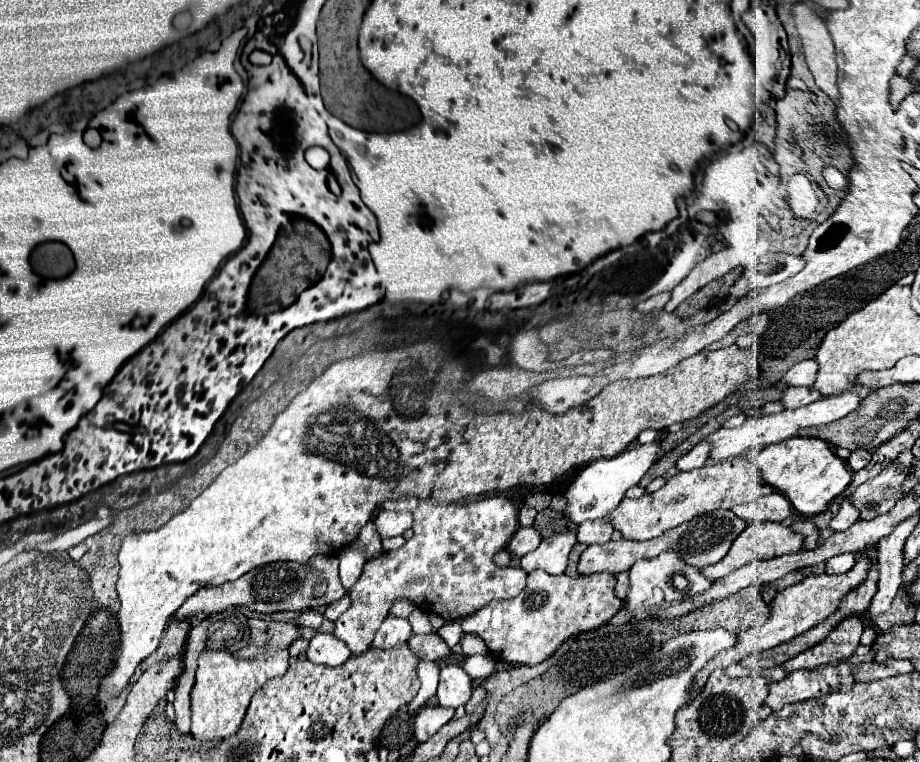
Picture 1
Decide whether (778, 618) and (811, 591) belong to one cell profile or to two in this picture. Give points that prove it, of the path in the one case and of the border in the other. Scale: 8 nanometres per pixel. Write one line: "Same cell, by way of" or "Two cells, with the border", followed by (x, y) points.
Same cell, by way of (795, 603)

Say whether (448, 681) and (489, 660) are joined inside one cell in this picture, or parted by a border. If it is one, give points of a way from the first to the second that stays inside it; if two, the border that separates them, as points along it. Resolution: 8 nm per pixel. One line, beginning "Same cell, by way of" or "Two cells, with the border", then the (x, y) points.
Two cells, with the border (462, 666), (462, 668), (467, 672), (467, 675), (471, 677), (472, 682), (476, 684)

